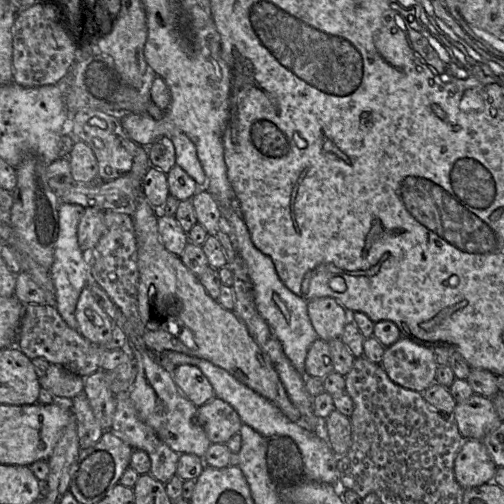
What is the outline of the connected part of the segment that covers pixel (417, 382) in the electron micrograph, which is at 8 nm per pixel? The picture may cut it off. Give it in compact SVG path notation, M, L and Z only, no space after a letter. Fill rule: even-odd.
M402 337L385 349L381 365L395 384L420 393L435 382L438 366L431 349Z

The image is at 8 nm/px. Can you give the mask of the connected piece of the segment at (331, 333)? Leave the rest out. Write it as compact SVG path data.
M315 298L308 301L308 316L318 338L329 342L341 338L350 313L335 299Z

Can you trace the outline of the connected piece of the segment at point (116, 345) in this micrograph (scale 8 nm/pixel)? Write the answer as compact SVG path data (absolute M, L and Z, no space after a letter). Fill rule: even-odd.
M28 304L24 306L16 346L30 359L44 358L50 364L59 365L68 371L86 378L101 368L105 353L124 349L127 336L120 326L114 326L112 338L103 345L86 339L78 330L69 327L59 314L56 306L50 304Z

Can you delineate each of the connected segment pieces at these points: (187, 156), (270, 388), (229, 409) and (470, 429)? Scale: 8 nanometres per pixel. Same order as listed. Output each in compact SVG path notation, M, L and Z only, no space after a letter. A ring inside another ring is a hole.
M178 133L170 137L175 147L176 165L184 169L193 178L199 188L207 185L207 176L197 157L195 144L184 133Z
M143 193L136 199L132 214L137 242L138 309L143 323L143 342L153 354L169 351L180 352L192 357L207 360L235 377L239 382L277 406L292 422L301 422L301 414L289 399L287 392L273 368L269 358L250 336L245 324L234 311L222 307L206 291L200 279L182 262L181 258L168 251L160 240L158 216L160 211L154 209Z
M213 398L198 407L198 412L199 425L211 444L227 444L234 435L240 433L243 422L235 409L227 402Z
M477 394L456 403L454 418L464 439L482 440L502 422L492 400Z

